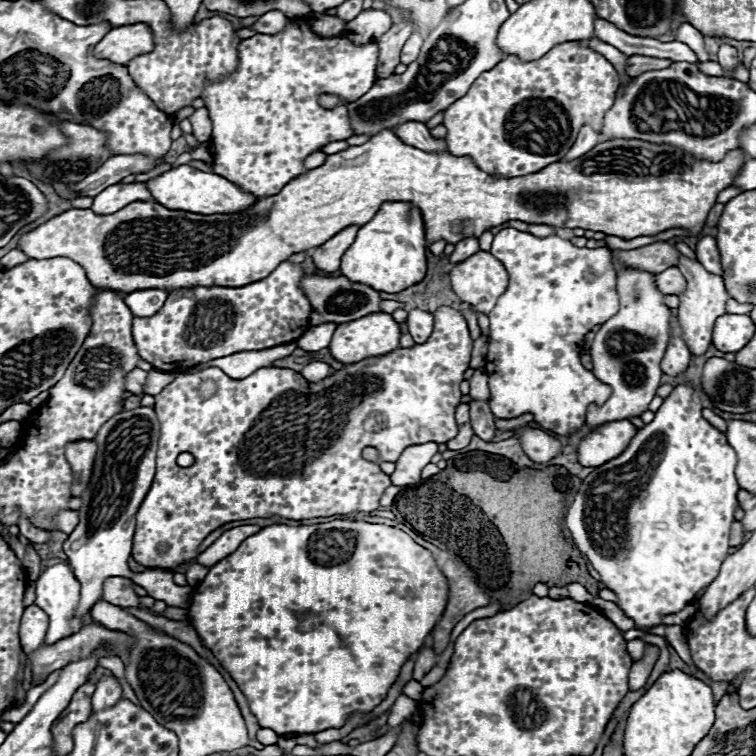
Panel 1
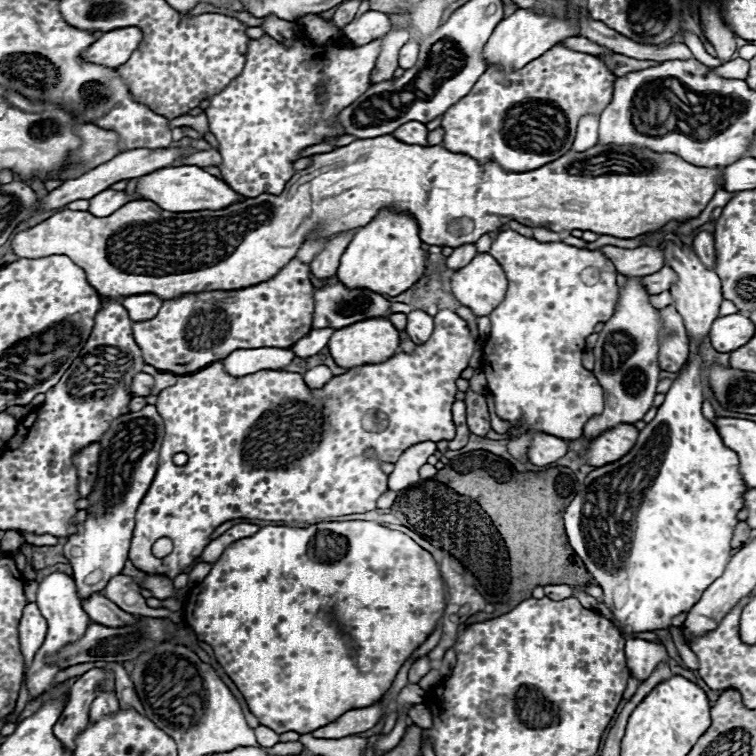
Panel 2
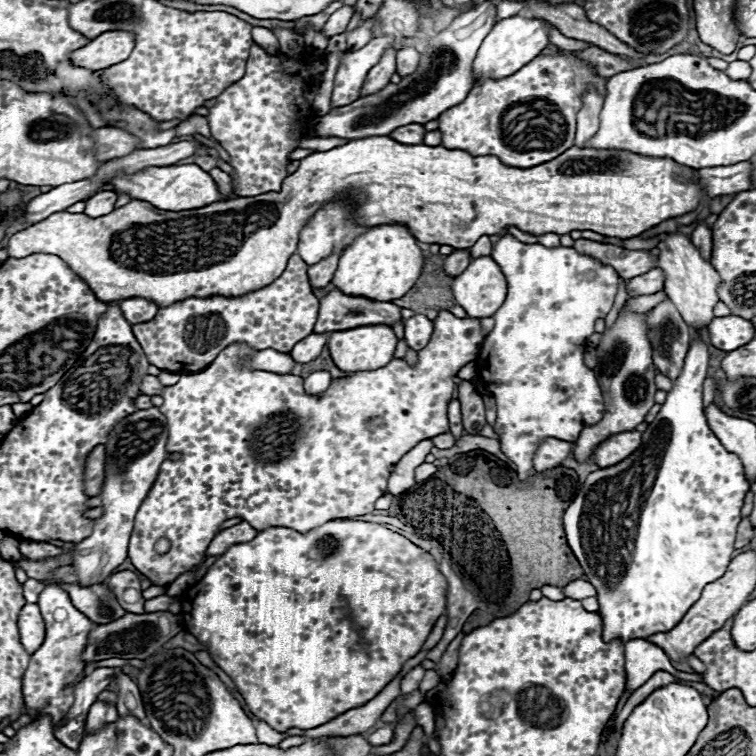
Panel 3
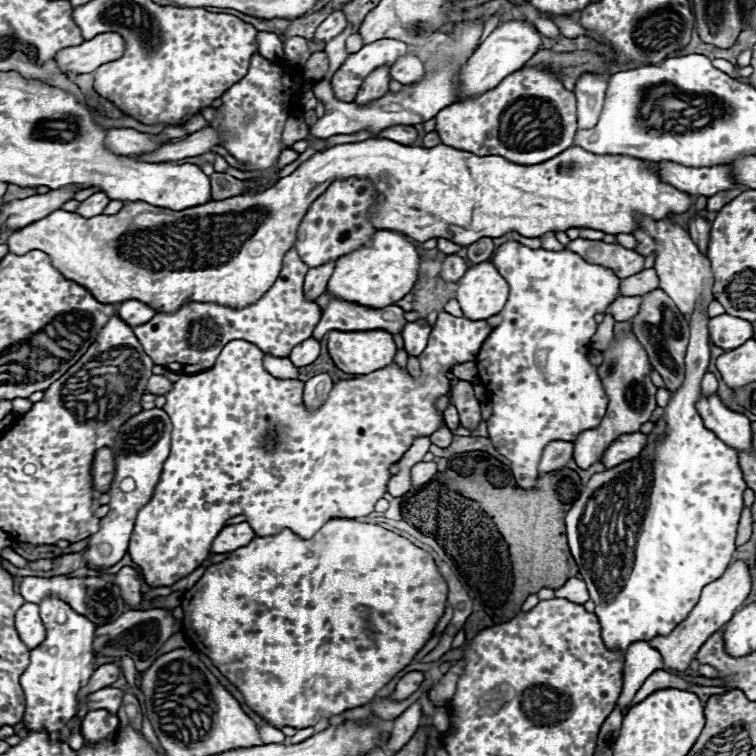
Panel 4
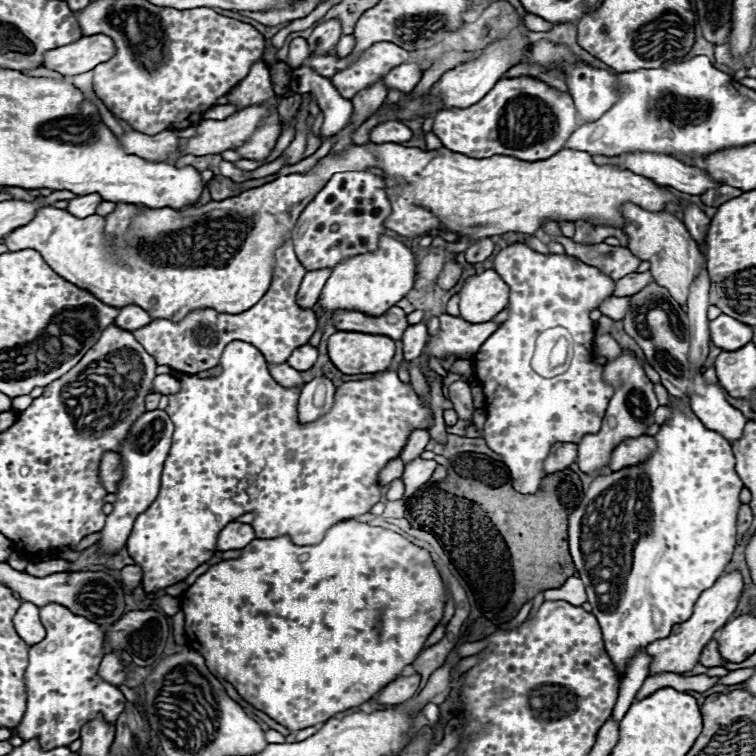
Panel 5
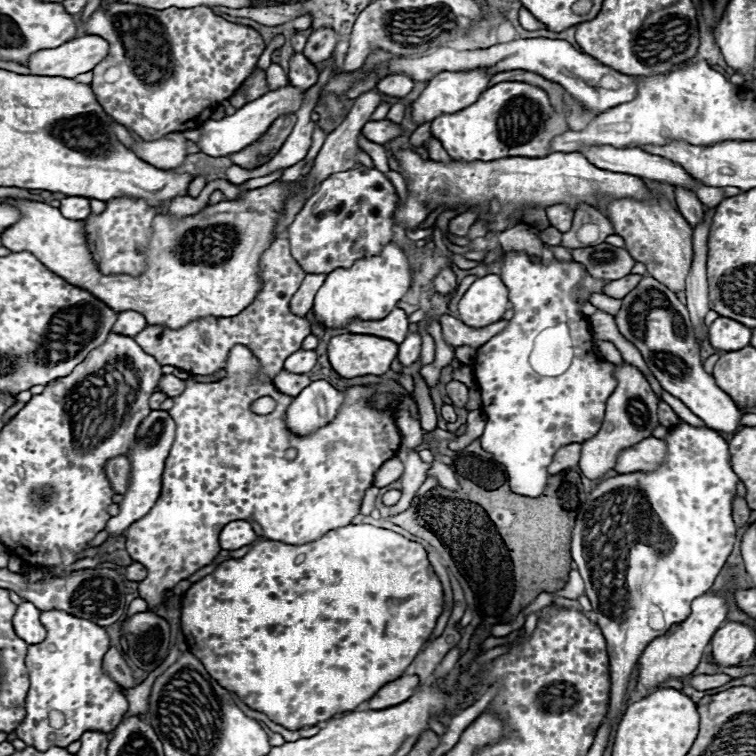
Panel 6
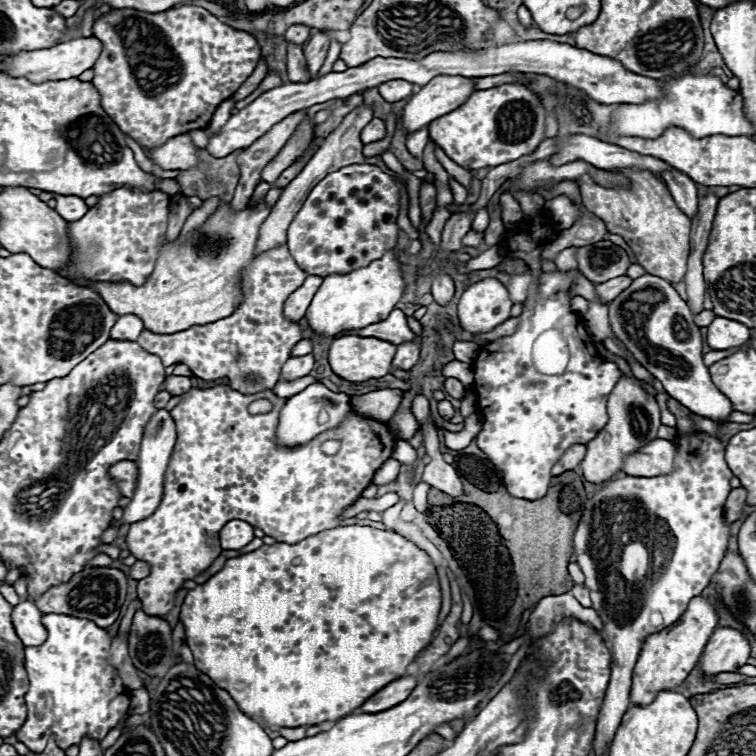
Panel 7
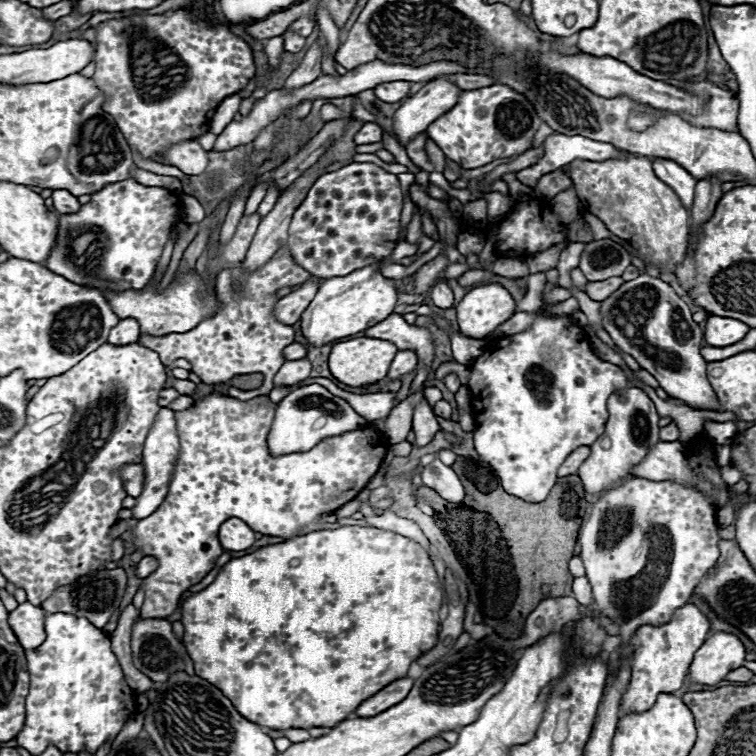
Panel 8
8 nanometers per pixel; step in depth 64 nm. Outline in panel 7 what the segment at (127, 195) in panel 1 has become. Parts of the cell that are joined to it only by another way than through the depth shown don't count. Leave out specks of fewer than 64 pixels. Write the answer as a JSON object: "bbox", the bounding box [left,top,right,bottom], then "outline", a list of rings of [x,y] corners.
{"bbox":[56,194,88,222],"outline":[[[58,194],[56,196],[56,210],[64,220],[74,222],[74,220],[80,220],[88,212],[88,206],[86,206],[86,202],[82,198]]]}

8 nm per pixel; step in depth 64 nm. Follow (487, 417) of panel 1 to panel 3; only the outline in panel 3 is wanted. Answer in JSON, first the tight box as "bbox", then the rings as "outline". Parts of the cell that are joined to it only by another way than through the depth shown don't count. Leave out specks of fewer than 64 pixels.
{"bbox":[458,380,486,434],"outline":[[[464,380],[458,386],[458,400],[462,404],[462,424],[468,434],[478,434],[486,424],[486,408],[482,402],[482,396],[476,392],[476,388]]]}

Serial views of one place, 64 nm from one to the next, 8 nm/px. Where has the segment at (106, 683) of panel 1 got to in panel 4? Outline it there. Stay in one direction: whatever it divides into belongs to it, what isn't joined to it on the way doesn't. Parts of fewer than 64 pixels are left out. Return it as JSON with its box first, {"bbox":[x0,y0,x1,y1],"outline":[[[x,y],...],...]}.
{"bbox":[82,710,118,742],"outline":[[[90,710],[82,720],[82,734],[86,742],[98,742],[118,728],[118,716],[108,710]]]}

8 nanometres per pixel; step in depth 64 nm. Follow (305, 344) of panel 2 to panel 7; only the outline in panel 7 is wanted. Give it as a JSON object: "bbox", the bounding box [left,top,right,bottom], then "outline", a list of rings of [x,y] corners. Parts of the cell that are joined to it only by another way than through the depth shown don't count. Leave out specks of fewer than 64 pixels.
{"bbox":[280,354,314,380],"outline":[[[306,354],[306,356],[292,356],[292,358],[288,358],[286,364],[282,366],[280,378],[294,380],[294,378],[308,376],[310,370],[312,370],[312,366],[314,366],[314,356],[312,356],[312,354]]]}

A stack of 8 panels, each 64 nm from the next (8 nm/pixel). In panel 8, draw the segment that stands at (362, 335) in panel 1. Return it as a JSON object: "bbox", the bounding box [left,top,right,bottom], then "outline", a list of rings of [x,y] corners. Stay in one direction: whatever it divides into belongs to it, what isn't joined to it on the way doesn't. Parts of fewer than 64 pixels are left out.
{"bbox":[330,338,398,386],"outline":[[[350,338],[336,342],[330,352],[330,372],[348,386],[382,380],[398,348],[378,338]]]}

